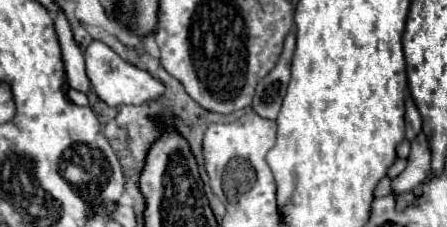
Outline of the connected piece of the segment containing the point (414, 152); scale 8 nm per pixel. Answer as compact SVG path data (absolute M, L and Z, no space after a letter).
M420 133L410 147L410 155L408 155L408 165L402 171L402 175L392 179L392 191L394 193L404 193L404 191L412 191L416 185L420 185L430 171L430 147L428 147L428 139L424 133Z

